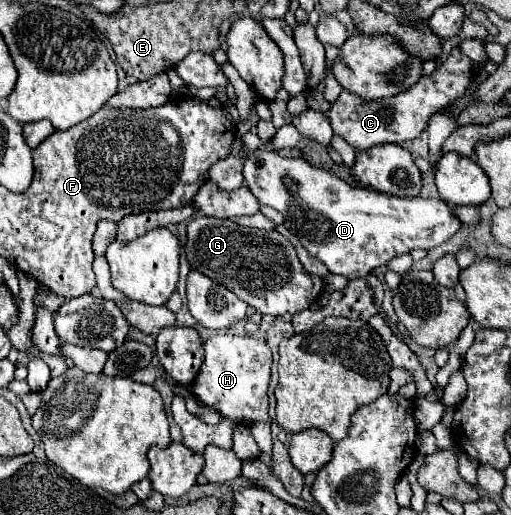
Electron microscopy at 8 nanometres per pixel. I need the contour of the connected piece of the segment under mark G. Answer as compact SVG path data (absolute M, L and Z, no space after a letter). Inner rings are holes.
M201 216L187 226L187 260L193 270L229 288L237 298L261 314L283 316L307 310L321 294L321 280L301 266L295 248L279 232L239 226L231 220Z

